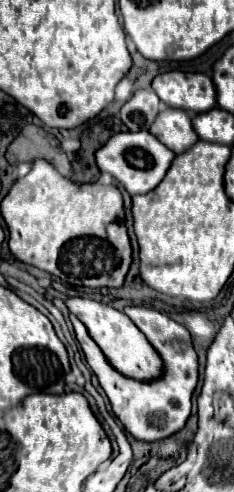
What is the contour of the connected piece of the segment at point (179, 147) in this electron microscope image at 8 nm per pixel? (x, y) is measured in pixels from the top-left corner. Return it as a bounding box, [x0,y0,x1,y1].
[148,108,198,154]

